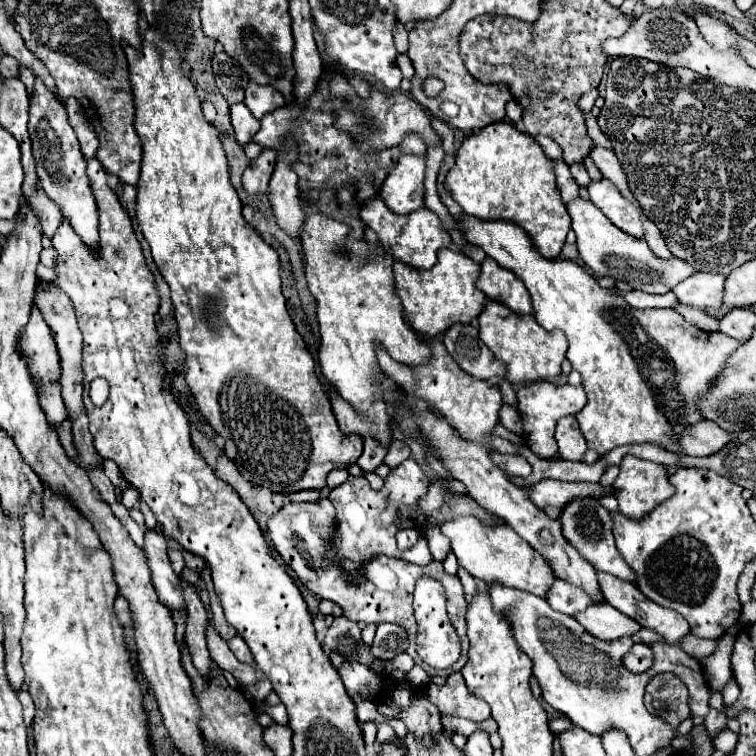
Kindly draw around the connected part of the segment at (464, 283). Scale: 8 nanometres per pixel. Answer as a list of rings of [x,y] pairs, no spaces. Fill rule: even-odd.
[[[441,249],[439,261],[427,269],[415,269],[405,265],[403,261],[393,261],[393,277],[395,277],[395,295],[403,305],[403,319],[421,335],[433,339],[443,335],[453,323],[473,323],[485,305],[485,295],[477,289],[477,275],[481,273],[481,265],[475,263],[461,251]]]

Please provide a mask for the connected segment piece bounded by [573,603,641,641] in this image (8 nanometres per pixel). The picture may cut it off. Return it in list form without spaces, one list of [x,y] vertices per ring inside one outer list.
[[[599,603],[599,605],[589,605],[585,611],[573,615],[581,625],[593,637],[613,641],[623,635],[633,635],[641,627],[637,621],[625,617],[617,609],[613,609],[609,603]]]

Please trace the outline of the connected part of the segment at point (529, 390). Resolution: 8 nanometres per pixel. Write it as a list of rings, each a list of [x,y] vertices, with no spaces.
[[[533,383],[527,387],[521,387],[517,391],[519,397],[519,405],[517,411],[523,419],[523,435],[525,435],[525,443],[529,445],[529,449],[539,458],[548,459],[557,453],[557,441],[553,437],[555,433],[555,423],[559,417],[565,415],[575,415],[579,409],[585,407],[585,389],[583,387],[573,387],[573,385],[555,385],[555,383]]]

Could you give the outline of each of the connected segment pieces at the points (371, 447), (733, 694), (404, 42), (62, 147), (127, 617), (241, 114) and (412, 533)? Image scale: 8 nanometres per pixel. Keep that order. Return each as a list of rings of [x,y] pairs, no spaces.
[[[365,437],[365,449],[363,449],[363,455],[357,459],[357,465],[365,471],[365,473],[373,473],[381,463],[383,463],[383,457],[387,455],[387,447],[379,445],[375,439],[371,437]]]
[[[735,679],[723,689],[723,701],[725,701],[725,709],[729,709],[735,701],[737,701],[737,697],[739,697],[739,687],[737,687],[737,683],[735,683]]]
[[[403,23],[395,25],[395,47],[399,53],[407,53],[409,47],[409,39],[407,39],[407,29]]]
[[[35,77],[35,87],[29,97],[29,133],[33,143],[33,155],[37,161],[37,175],[45,193],[59,205],[65,219],[69,219],[75,233],[89,245],[97,245],[97,205],[89,187],[89,179],[85,173],[85,157],[79,151],[79,141],[75,137],[73,127],[69,125],[69,117],[65,105],[45,87],[45,83]]]
[[[117,595],[117,599],[115,599],[115,615],[123,625],[131,625],[131,613],[129,613],[127,601],[121,595]]]
[[[235,103],[229,109],[231,109],[231,123],[235,129],[235,139],[241,145],[249,143],[251,137],[259,131],[259,121],[253,117],[253,113],[243,103]]]
[[[401,529],[401,531],[397,533],[397,545],[399,545],[399,549],[409,549],[411,545],[415,545],[415,541],[417,541],[419,537],[421,537],[421,535],[419,535],[417,529]]]

